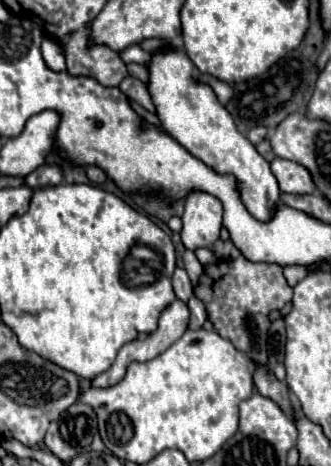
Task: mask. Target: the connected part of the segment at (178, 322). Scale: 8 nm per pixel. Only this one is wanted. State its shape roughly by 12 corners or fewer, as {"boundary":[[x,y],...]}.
{"boundary":[[175,299],[143,341],[121,347],[115,363],[93,379],[109,387],[131,361],[149,361],[189,327],[187,303]]}

